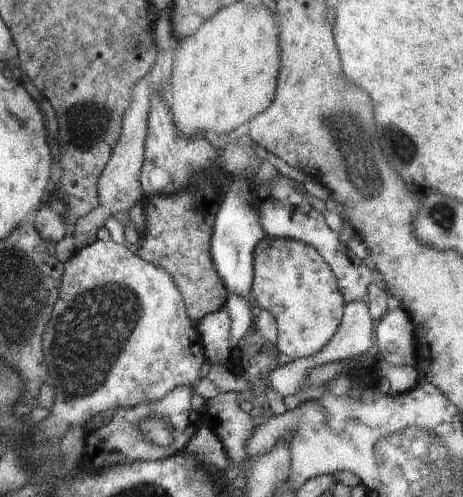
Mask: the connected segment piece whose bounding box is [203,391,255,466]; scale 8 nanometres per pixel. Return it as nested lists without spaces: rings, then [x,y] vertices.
[[[234,391],[220,393],[214,398],[205,399],[207,412],[204,419],[212,432],[221,440],[227,458],[236,466],[245,460],[245,444],[249,441],[253,428],[253,418],[239,407],[238,396]]]

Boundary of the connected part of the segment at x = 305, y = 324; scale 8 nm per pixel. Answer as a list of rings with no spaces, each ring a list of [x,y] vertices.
[[[264,235],[254,247],[251,297],[275,318],[277,349],[290,360],[319,353],[338,330],[345,302],[330,267],[310,244]]]

